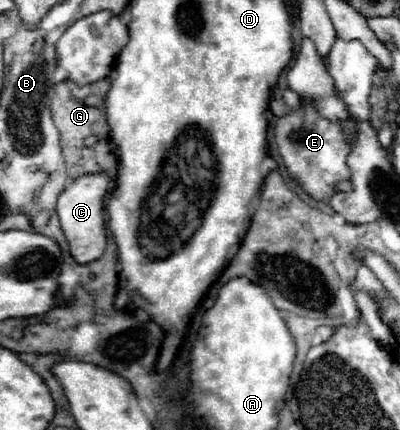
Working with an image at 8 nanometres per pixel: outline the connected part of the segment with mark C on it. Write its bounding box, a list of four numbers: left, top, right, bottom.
[57,173,109,263]

